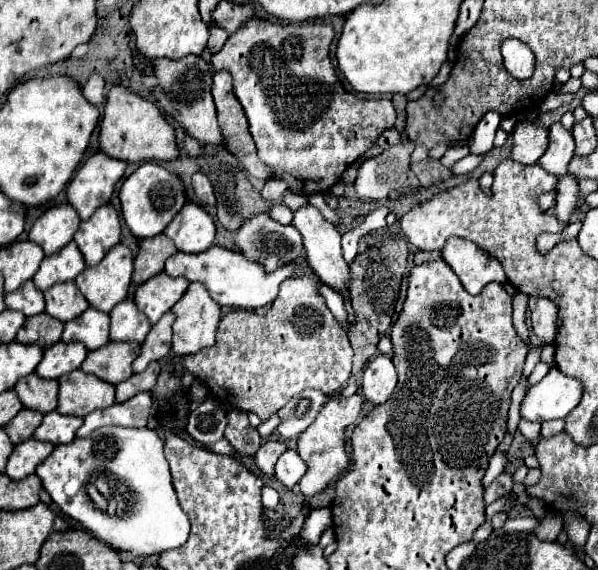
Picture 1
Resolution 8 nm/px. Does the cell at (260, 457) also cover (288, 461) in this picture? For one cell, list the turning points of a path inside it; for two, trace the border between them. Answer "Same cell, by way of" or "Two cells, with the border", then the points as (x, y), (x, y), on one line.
Two cells, with the border (274, 477), (275, 466), (277, 460), (279, 459), (279, 456), (281, 456), (281, 454), (283, 454), (283, 452), (286, 452), (289, 448)

